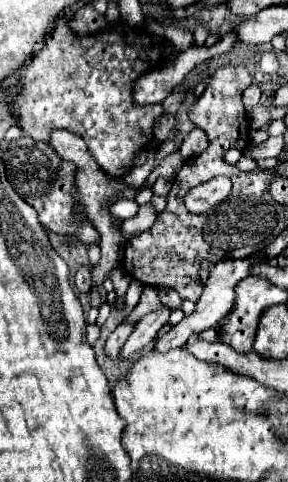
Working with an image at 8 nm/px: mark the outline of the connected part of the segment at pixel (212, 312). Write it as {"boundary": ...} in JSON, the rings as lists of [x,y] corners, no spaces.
{"boundary":[[[265,250],[257,252],[255,256],[249,256],[245,260],[223,260],[223,262],[217,262],[211,272],[209,272],[209,278],[205,282],[205,288],[203,288],[203,294],[199,298],[199,302],[195,304],[195,312],[187,318],[183,318],[177,326],[173,326],[165,336],[157,338],[155,340],[155,350],[157,352],[169,352],[171,348],[179,348],[187,342],[187,338],[191,334],[197,334],[197,332],[203,332],[203,330],[209,330],[209,328],[215,328],[217,322],[227,316],[227,312],[233,310],[233,304],[235,304],[235,286],[247,278],[251,274],[251,268],[257,266],[257,264],[265,264],[267,262],[267,254]]]}

